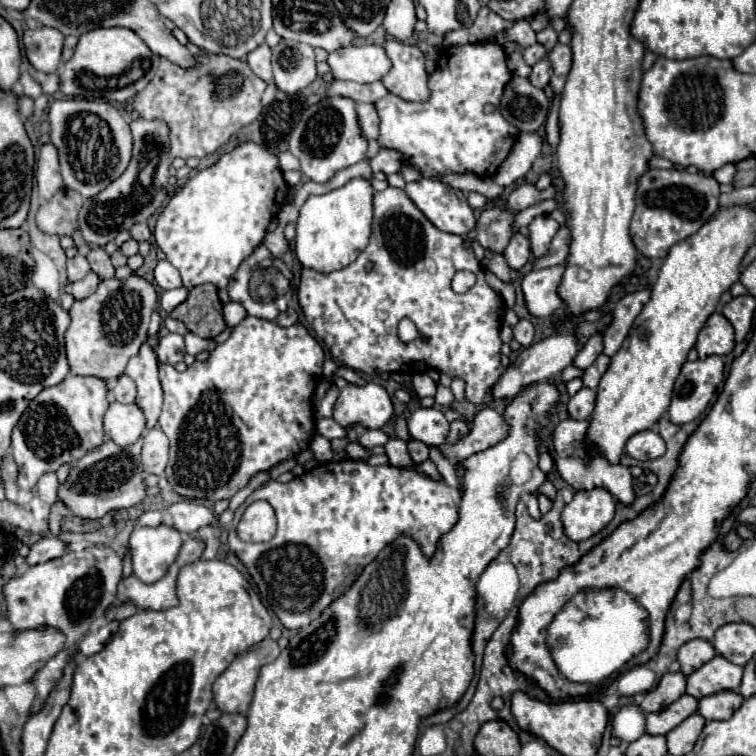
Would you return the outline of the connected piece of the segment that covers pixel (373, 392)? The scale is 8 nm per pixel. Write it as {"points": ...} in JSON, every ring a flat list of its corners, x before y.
{"points":[[368,382,364,386,348,384,344,390,340,390,333,419,344,428,382,428,392,414,392,400,386,388,376,382]]}

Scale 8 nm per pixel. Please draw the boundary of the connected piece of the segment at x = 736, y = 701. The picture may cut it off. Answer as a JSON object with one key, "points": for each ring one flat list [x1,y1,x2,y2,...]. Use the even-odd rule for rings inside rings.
{"points":[[716,692,714,696,704,696,700,700,698,712,706,720,728,720,742,700,744,698,738,692]]}

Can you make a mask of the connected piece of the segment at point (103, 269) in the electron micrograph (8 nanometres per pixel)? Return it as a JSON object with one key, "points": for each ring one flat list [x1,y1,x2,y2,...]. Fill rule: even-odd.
{"points":[[92,246,90,254,88,254,88,262,90,262,90,268,92,268,102,280,114,276,114,266,112,266,110,256,106,254,104,248,100,248,100,246]]}

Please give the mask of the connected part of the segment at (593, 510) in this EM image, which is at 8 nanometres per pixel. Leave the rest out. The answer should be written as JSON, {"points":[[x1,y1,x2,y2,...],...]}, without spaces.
{"points":[[602,490,576,492,574,500,562,510,562,524,570,540,588,540,590,536,604,530,614,518,614,500]]}

